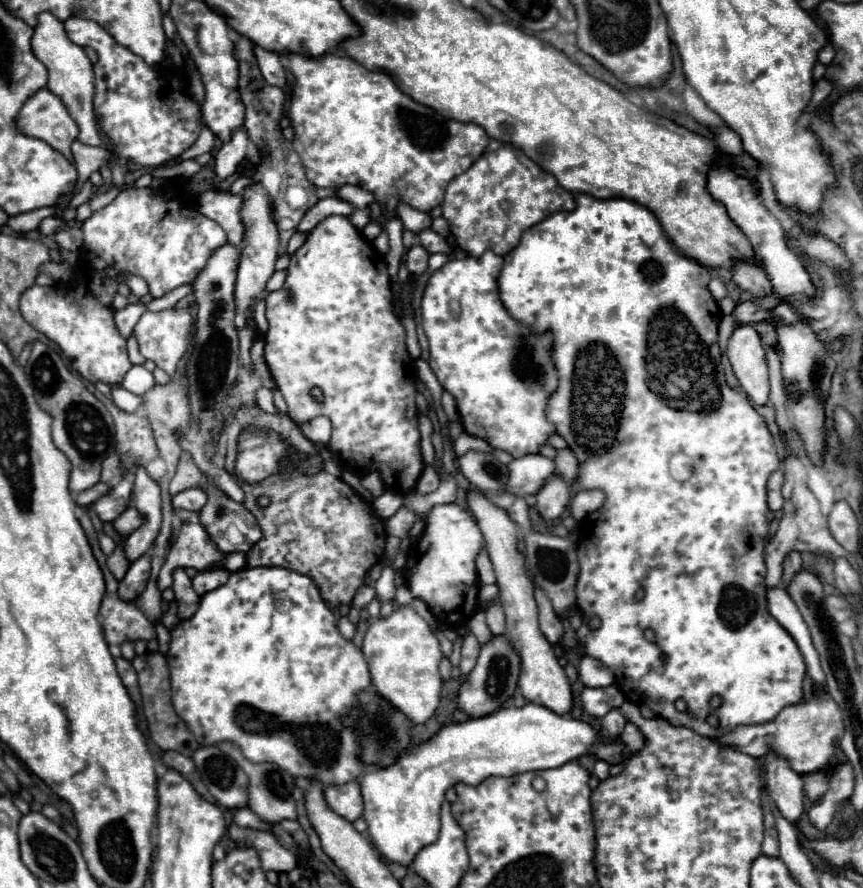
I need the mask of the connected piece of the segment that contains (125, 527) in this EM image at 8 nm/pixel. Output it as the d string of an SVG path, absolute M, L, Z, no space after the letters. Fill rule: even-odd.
M129 507L127 511L123 511L115 521L113 521L113 529L121 535L129 535L131 531L135 531L141 525L141 517L139 511L135 507Z

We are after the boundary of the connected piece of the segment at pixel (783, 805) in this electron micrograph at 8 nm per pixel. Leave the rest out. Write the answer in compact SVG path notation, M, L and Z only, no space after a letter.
M767 755L767 765L765 765L765 783L769 797L777 811L791 823L797 825L801 815L805 813L803 809L803 777L795 773L787 761L775 755Z

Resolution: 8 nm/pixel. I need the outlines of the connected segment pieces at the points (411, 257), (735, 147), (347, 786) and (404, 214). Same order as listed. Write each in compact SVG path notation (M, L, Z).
M421 245L411 247L411 251L407 255L407 269L409 269L409 273L423 275L427 271L427 267L429 267L429 253Z
M721 127L719 129L719 133L715 137L715 143L717 143L719 151L725 153L725 155L741 155L743 153L741 137L733 129L729 129L729 127Z
M360 778L343 783L343 785L329 785L325 787L325 799L329 807L347 817L347 821L355 821L363 815L363 797L361 797Z
M399 205L397 209L397 215L399 219L403 221L403 227L411 233L421 233L423 229L429 229L431 227L431 217L423 211L417 211L417 209L411 209L407 205Z

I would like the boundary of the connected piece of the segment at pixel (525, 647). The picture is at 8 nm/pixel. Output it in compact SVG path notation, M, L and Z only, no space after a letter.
M479 491L467 493L467 507L481 529L483 545L487 549L491 563L493 563L493 571L495 571L497 587L499 587L499 601L501 601L501 607L505 611L505 619L507 619L507 641L513 645L515 651L519 651L519 657L521 657L519 691L531 703L539 703L543 707L549 707L551 711L555 711L559 715L569 713L571 703L573 703L571 685L567 681L567 675L565 675L559 659L553 653L551 643L543 637L543 633L539 629L537 603L533 597L533 581L531 581L529 571L527 571L527 561L525 561L523 553L517 549L519 527L509 517L509 513L505 509L491 503Z

